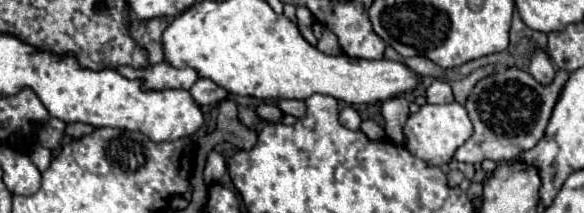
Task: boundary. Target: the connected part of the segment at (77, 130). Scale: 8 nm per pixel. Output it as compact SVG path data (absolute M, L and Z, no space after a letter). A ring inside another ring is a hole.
M68 124L66 130L64 130L64 134L66 134L66 136L72 136L72 138L80 138L80 136L90 134L92 130L94 130L94 128L88 126L88 124Z

